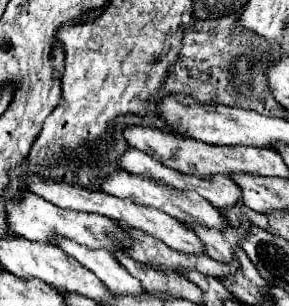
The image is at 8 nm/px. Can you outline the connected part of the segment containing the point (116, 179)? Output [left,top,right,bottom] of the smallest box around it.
[99,170,227,228]

